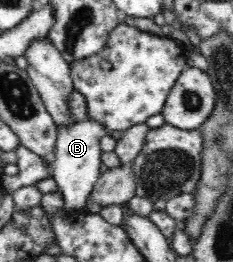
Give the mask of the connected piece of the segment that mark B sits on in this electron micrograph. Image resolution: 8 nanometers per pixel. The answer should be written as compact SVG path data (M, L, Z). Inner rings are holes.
M87 118L71 125L57 129L57 147L51 157L44 159L44 165L49 170L63 196L65 211L84 210L93 189L104 168L101 157L101 137L110 135L105 124L95 118Z

